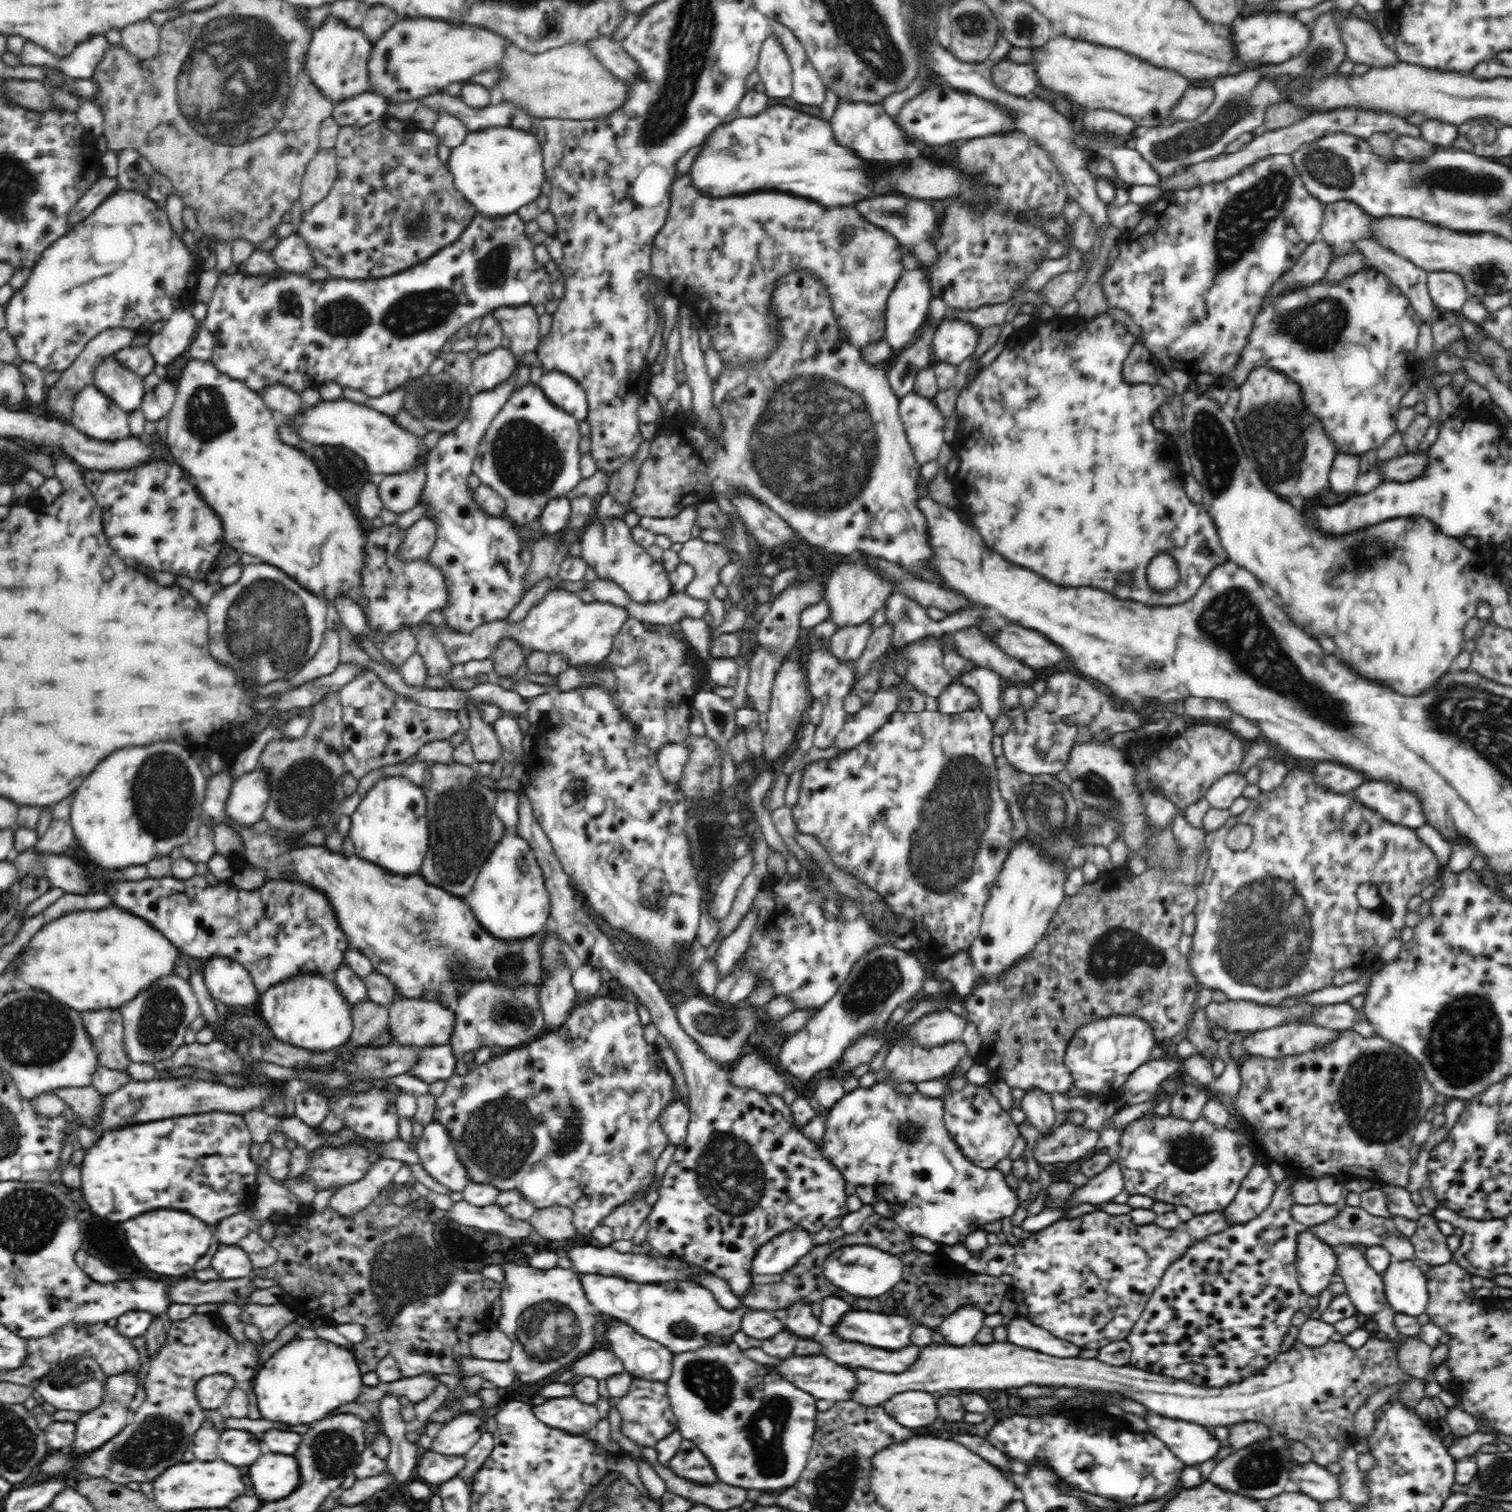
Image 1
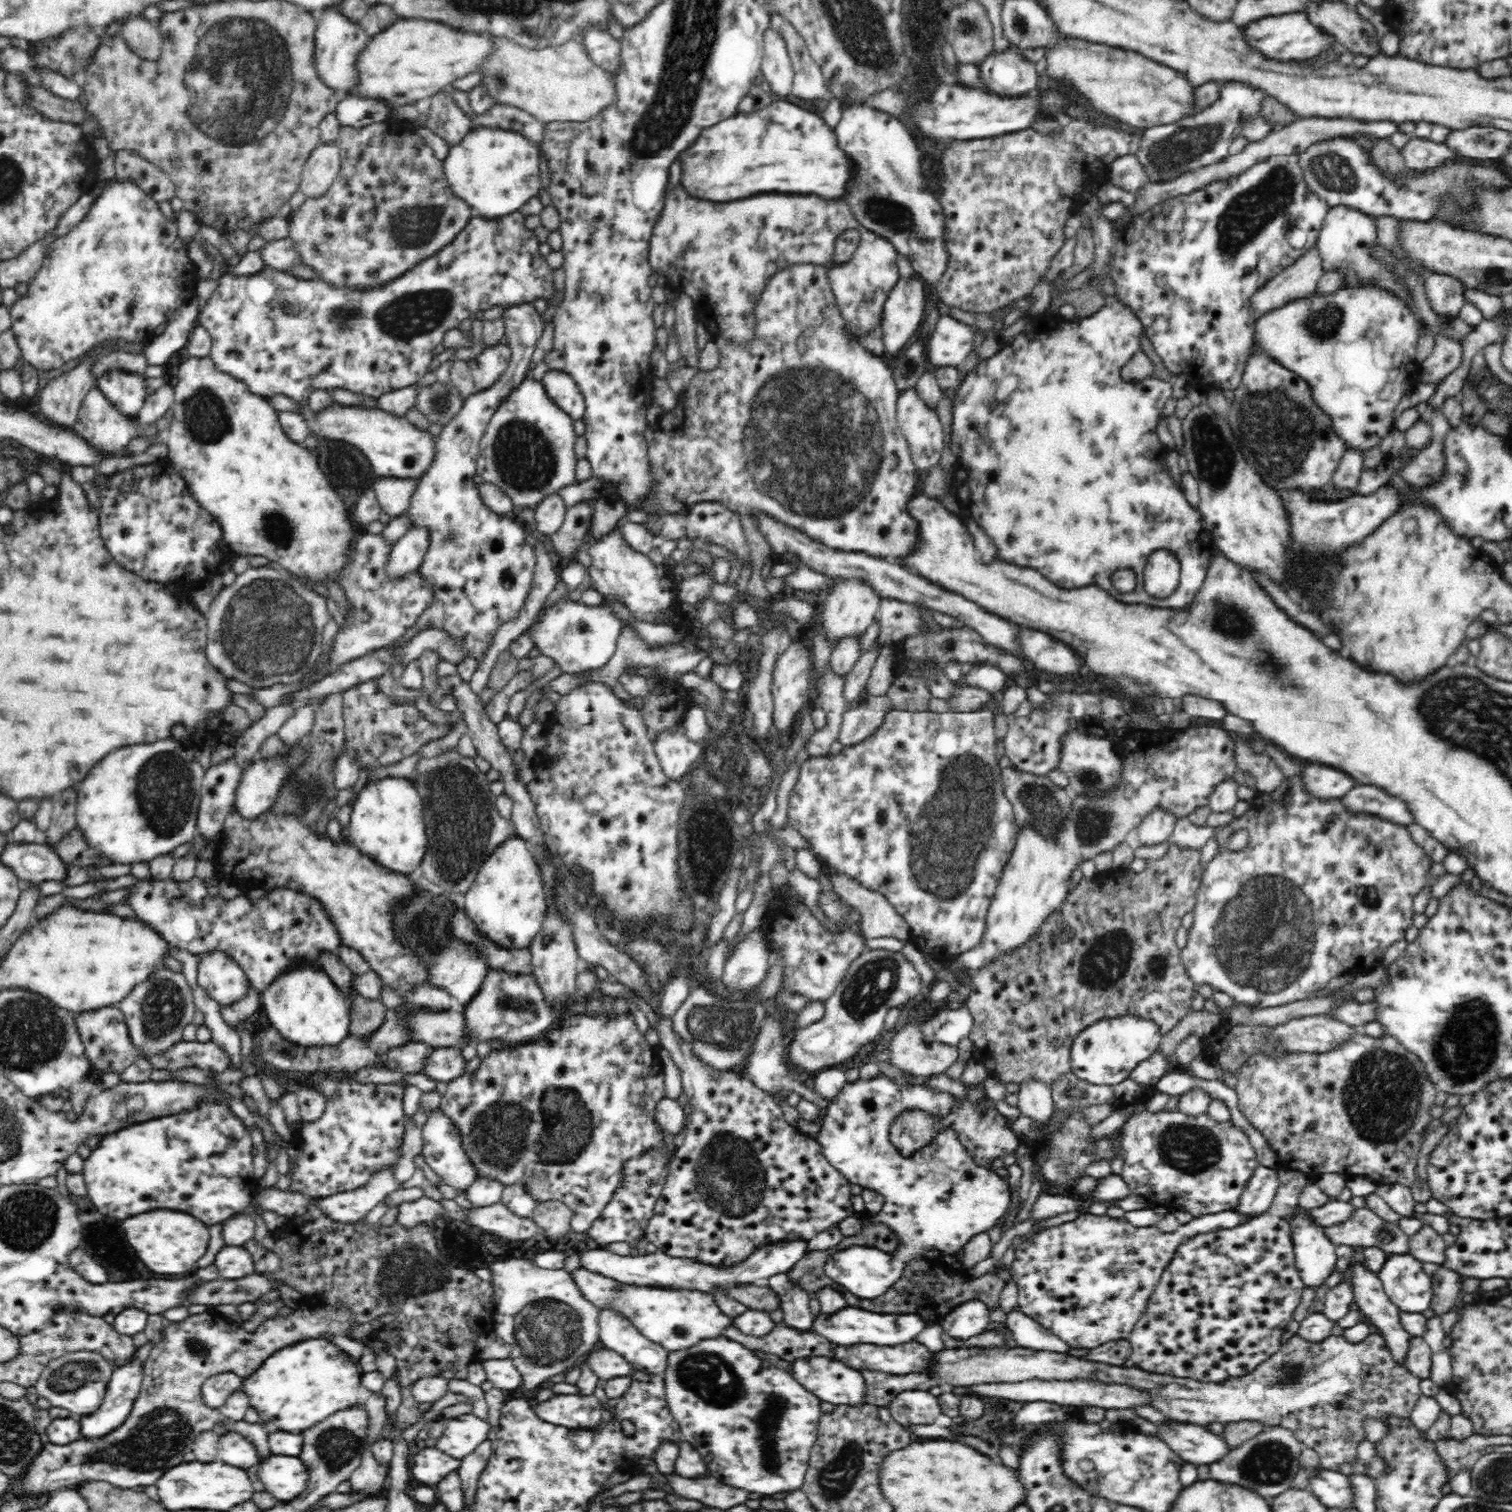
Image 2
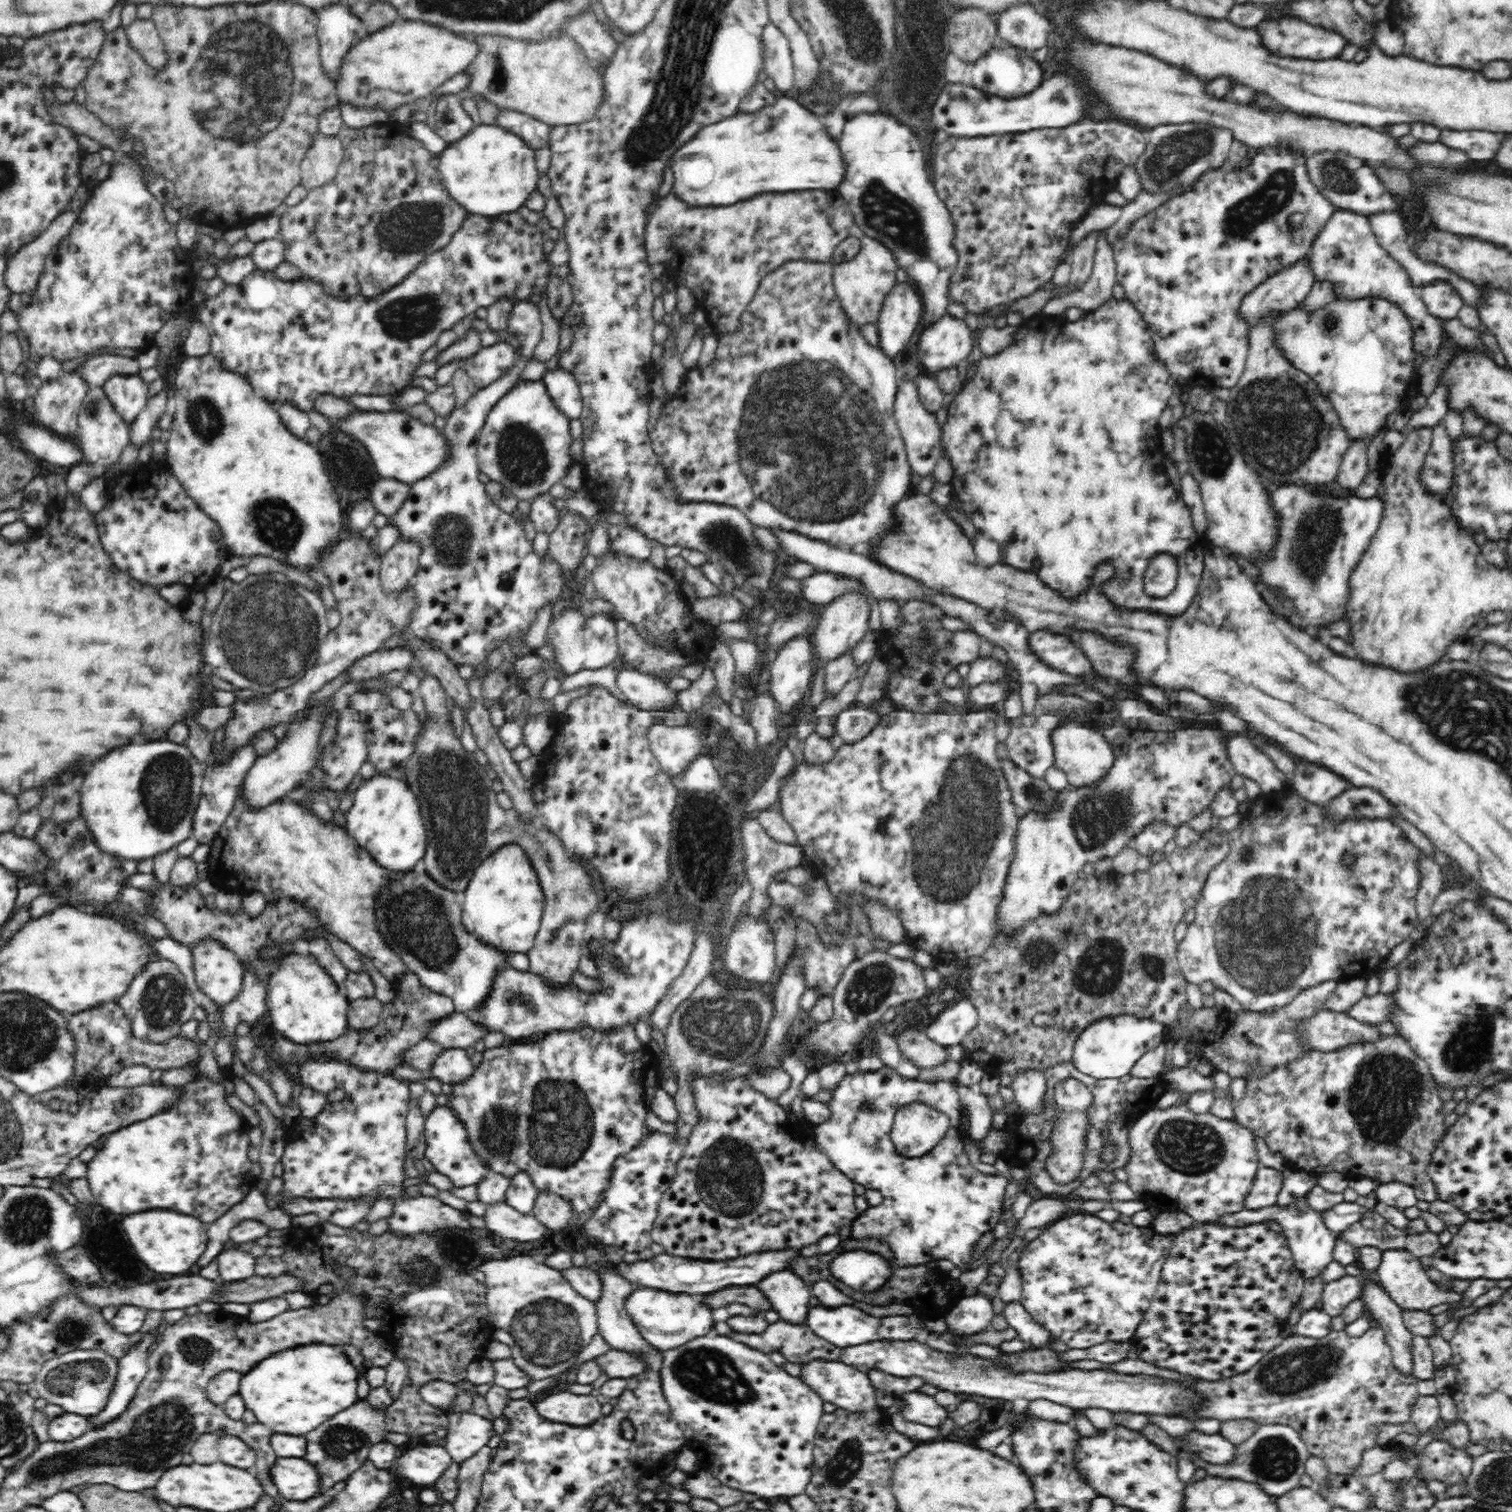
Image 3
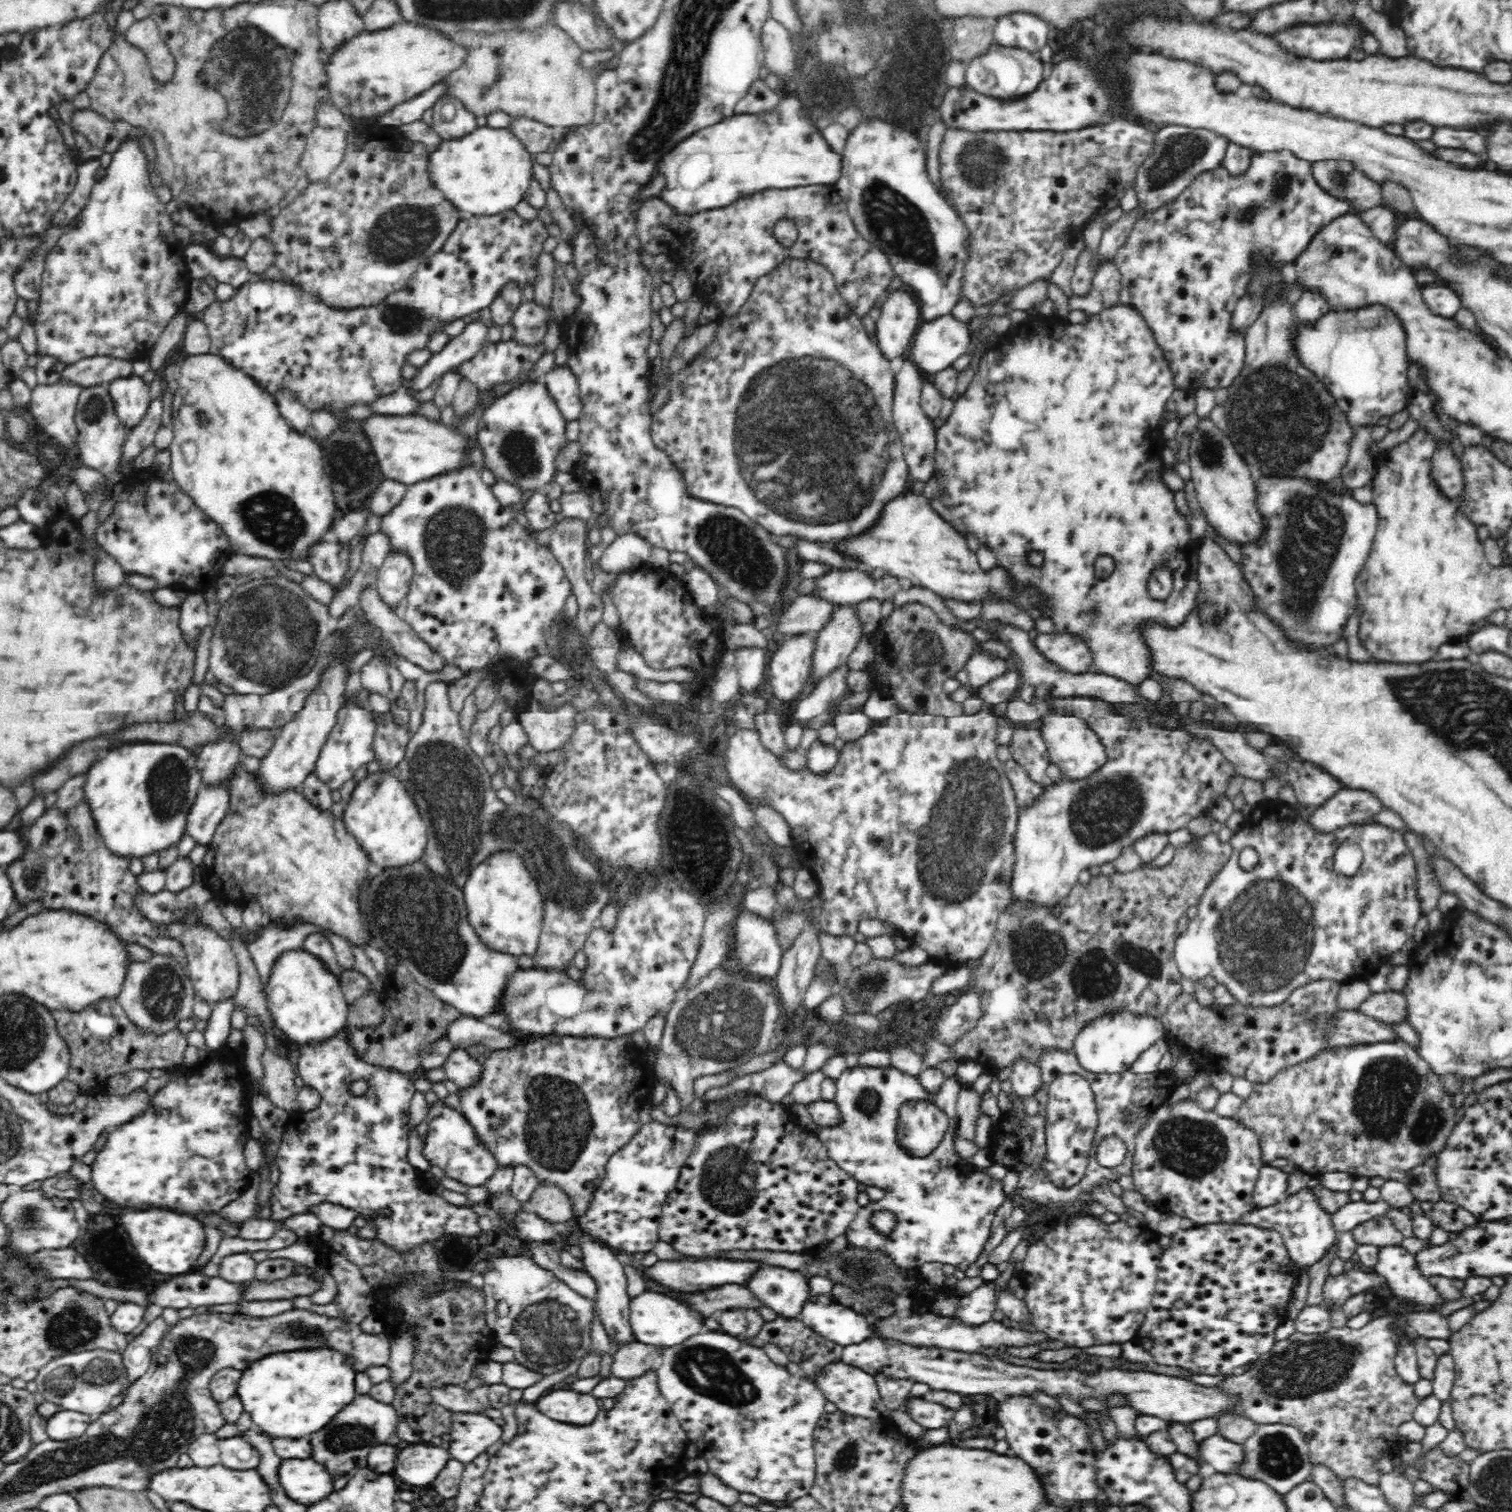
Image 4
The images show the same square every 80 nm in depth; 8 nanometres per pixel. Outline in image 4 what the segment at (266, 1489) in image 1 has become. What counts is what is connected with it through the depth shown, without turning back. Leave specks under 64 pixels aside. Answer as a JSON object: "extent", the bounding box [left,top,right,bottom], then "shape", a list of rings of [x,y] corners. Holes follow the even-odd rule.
{"extent":[280,1460,334,1505],"shape":[[[316,1460],[284,1462],[280,1468],[280,1482],[286,1494],[300,1505],[313,1505],[330,1497],[334,1491],[333,1474]]]}

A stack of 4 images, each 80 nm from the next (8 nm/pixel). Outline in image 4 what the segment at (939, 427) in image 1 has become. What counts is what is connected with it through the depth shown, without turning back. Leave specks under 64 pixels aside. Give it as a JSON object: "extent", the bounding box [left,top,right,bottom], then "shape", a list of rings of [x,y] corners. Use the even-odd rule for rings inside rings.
{"extent":[892,358,936,483],"shape":[[[910,358],[902,362],[902,367],[894,376],[894,396],[892,402],[893,422],[899,434],[899,440],[903,445],[903,456],[906,460],[910,478],[918,482],[926,483],[934,476],[936,454],[936,429],[933,422],[926,417],[920,407],[922,390],[925,384],[920,368],[912,364]]]}

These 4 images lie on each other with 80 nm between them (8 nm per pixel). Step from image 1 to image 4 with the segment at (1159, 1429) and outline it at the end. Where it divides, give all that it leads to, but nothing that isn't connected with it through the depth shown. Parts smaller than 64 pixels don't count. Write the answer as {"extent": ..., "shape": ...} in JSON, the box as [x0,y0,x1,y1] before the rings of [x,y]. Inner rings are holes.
{"extent":[1199,1432,1247,1474],"shape":[[[1217,1432],[1208,1440],[1204,1440],[1204,1444],[1200,1444],[1199,1453],[1204,1462],[1210,1463],[1217,1473],[1231,1474],[1247,1471],[1242,1466],[1246,1462],[1246,1449],[1243,1443],[1230,1442],[1219,1436]]]}

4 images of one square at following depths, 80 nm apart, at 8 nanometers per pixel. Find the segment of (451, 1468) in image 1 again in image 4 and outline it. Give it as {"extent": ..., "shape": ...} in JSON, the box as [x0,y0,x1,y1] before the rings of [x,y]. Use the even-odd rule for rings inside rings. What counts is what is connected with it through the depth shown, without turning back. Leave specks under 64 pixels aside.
{"extent":[393,1443,451,1487],"shape":[[[425,1443],[406,1444],[405,1447],[398,1448],[398,1451],[393,1474],[413,1487],[430,1487],[438,1476],[438,1472],[444,1468],[445,1462],[451,1458],[448,1450]]]}

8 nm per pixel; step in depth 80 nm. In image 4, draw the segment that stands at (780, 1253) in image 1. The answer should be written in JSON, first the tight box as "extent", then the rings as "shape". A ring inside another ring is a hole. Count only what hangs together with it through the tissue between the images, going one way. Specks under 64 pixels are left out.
{"extent":[646,1258,762,1292],"shape":[[[705,1258],[704,1260],[686,1260],[674,1262],[672,1260],[658,1260],[654,1266],[646,1268],[646,1275],[658,1283],[676,1291],[694,1292],[708,1290],[723,1284],[744,1284],[751,1272],[762,1262],[738,1262],[736,1260],[722,1260]]]}

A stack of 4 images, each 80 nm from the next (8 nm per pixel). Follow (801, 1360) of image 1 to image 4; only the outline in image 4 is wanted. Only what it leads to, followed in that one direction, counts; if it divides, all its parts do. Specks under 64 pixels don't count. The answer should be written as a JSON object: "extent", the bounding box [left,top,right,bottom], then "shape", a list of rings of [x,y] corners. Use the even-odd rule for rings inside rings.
{"extent":[812,1362,889,1421],"shape":[[[842,1362],[830,1364],[822,1372],[822,1375],[816,1379],[812,1379],[812,1382],[820,1386],[820,1389],[826,1393],[826,1398],[829,1399],[829,1402],[834,1403],[838,1407],[838,1410],[846,1415],[878,1421],[878,1419],[886,1416],[889,1412],[889,1409],[883,1404],[875,1376],[866,1374],[860,1368],[842,1364]]]}

